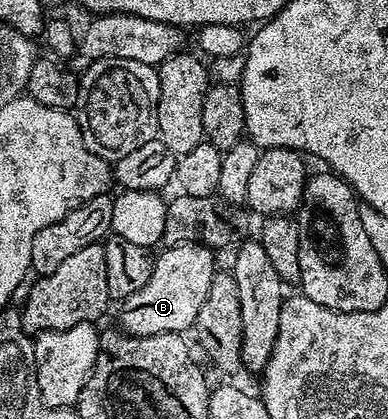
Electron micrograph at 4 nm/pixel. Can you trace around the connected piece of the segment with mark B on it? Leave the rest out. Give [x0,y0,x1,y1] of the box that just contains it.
[121,243,216,337]

